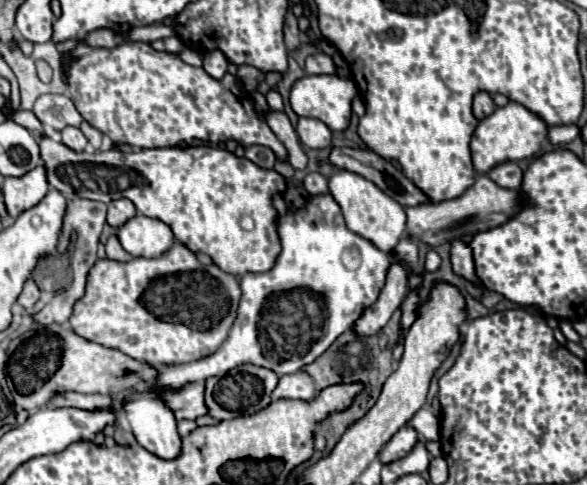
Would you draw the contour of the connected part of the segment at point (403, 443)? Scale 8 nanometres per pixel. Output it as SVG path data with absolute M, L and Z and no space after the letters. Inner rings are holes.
M404 425L378 453L378 459L382 463L392 463L396 459L402 459L404 455L410 453L410 449L418 443L418 431L412 425Z

